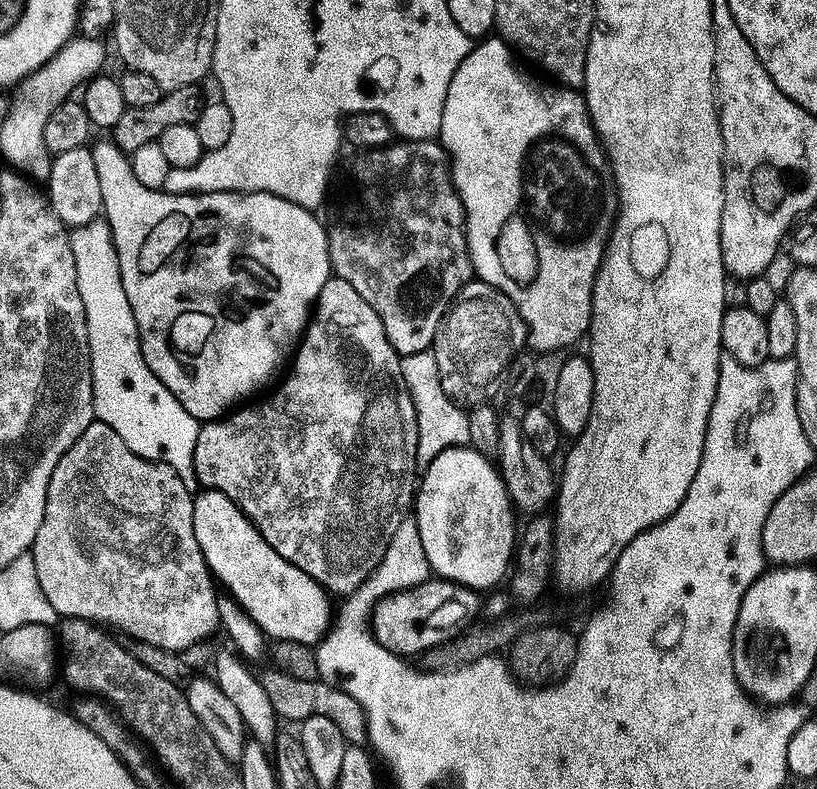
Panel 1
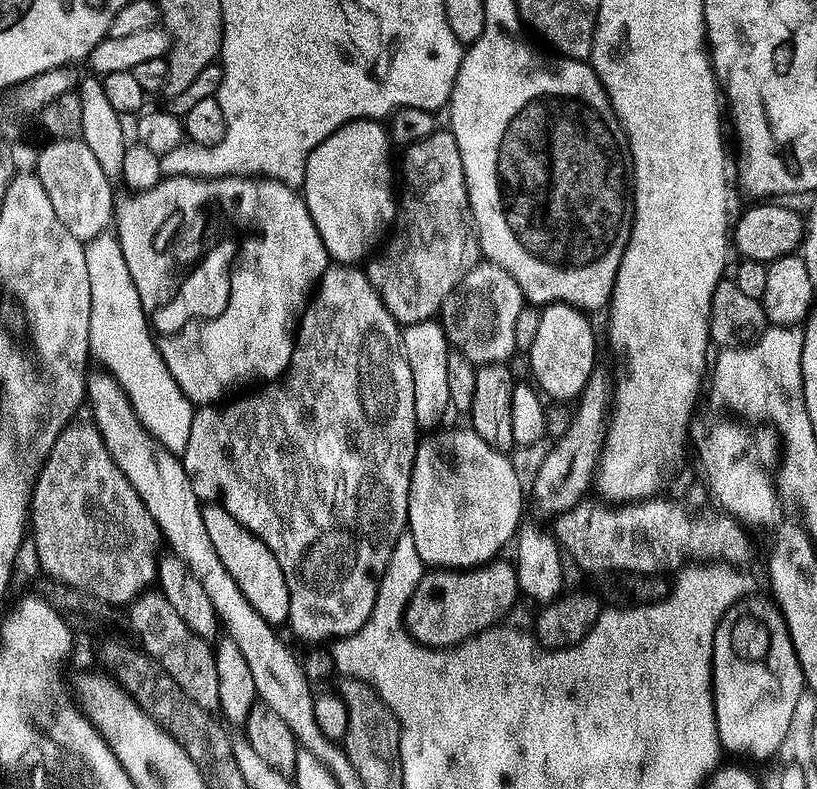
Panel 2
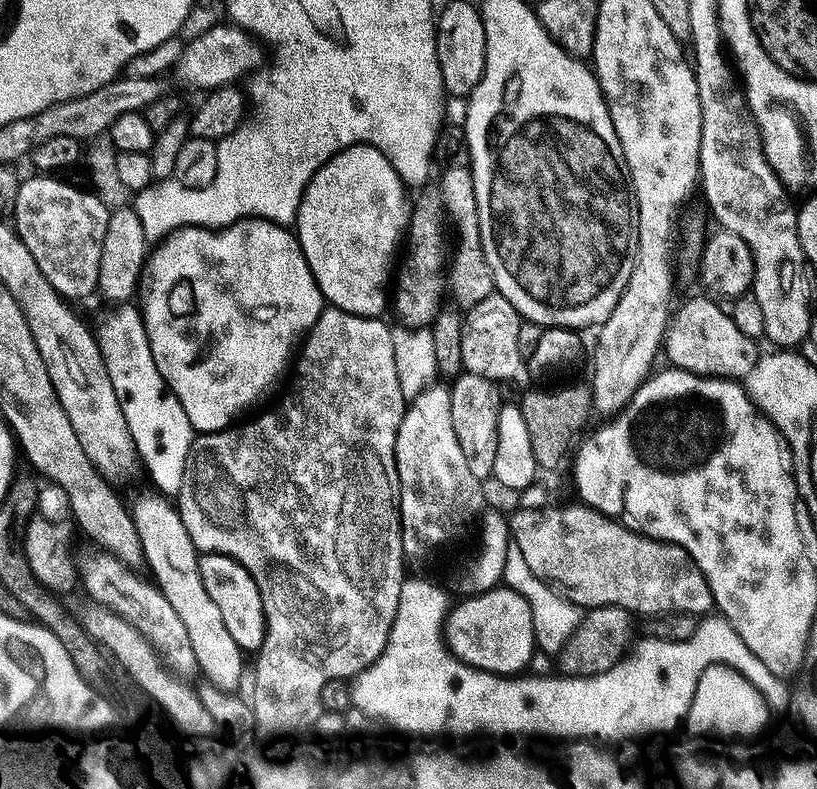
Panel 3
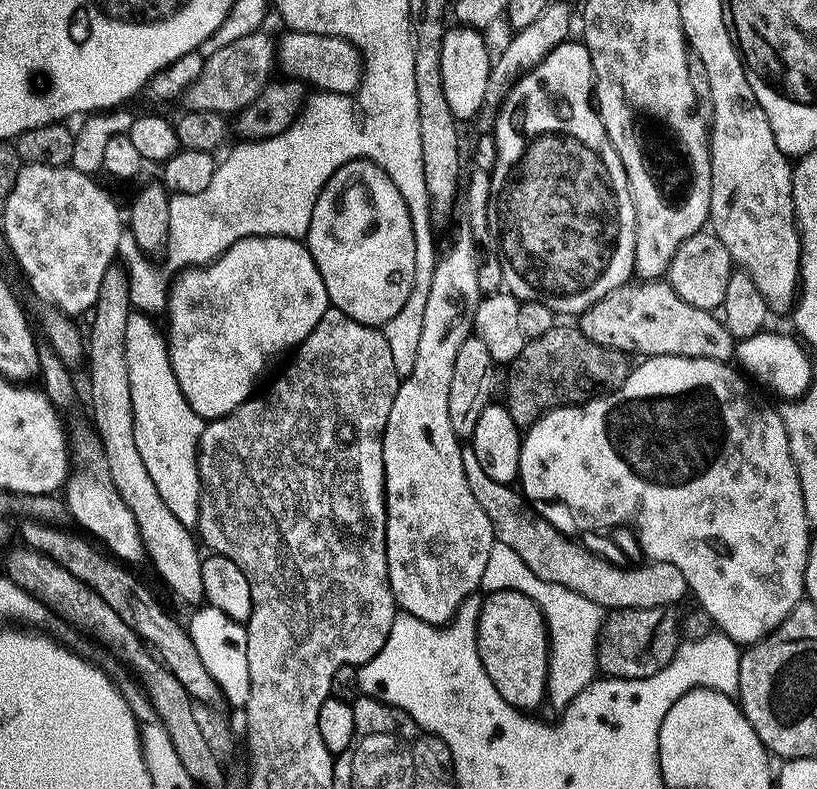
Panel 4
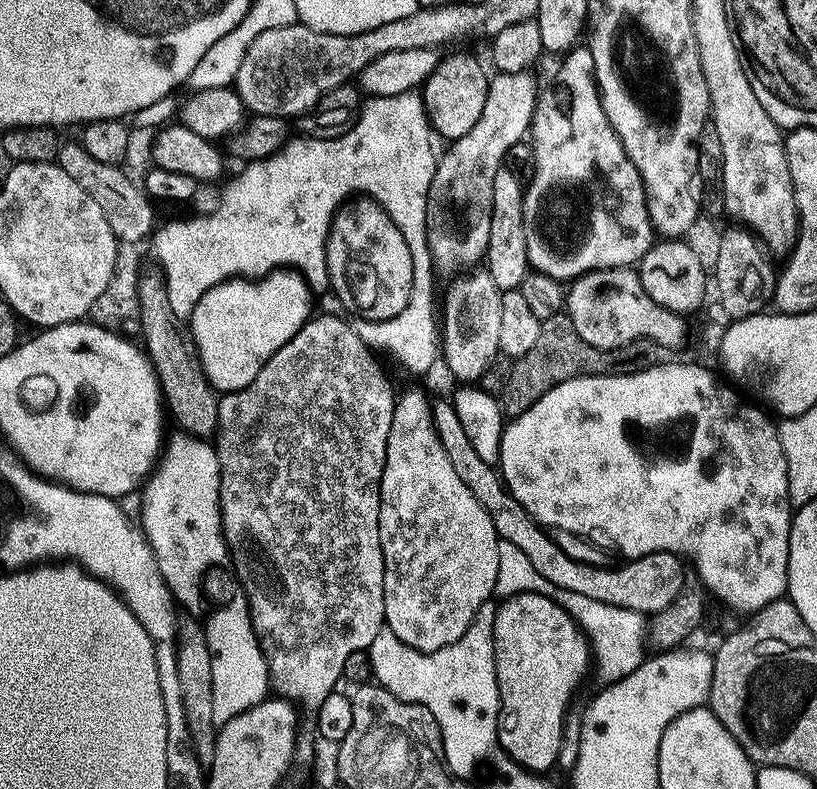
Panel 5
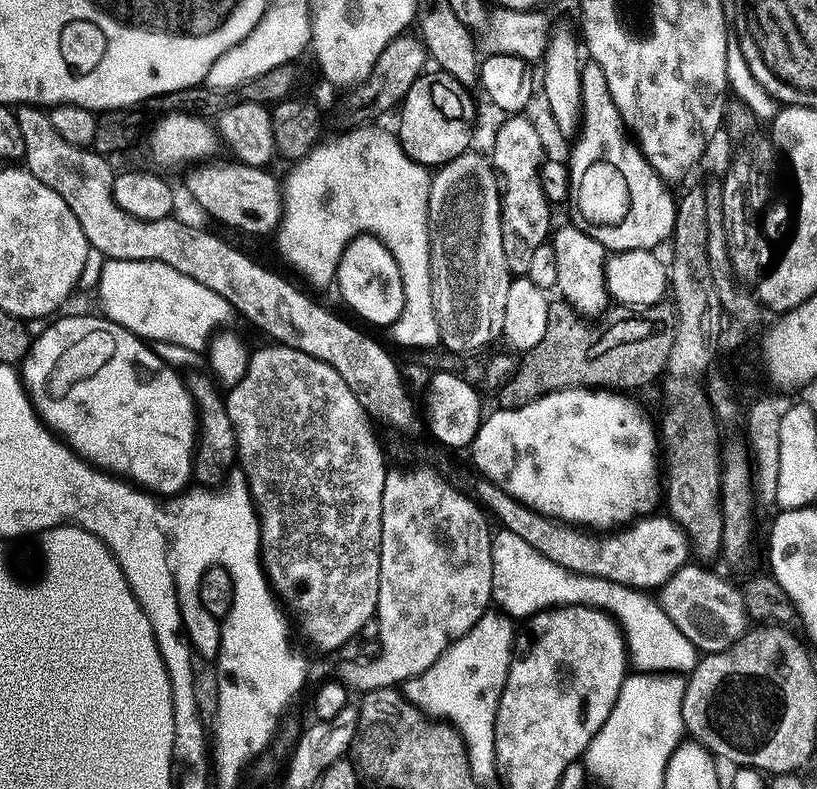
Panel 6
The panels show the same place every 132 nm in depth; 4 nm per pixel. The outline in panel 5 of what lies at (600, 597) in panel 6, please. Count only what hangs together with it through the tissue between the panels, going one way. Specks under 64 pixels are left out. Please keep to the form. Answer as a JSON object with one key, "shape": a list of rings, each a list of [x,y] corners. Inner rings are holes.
{"shape":[[[501,540],[498,550],[500,565],[498,566],[498,586],[496,596],[507,598],[521,596],[524,592],[533,592],[539,596],[550,598],[566,610],[581,632],[588,638],[592,646],[594,657],[594,676],[601,680],[601,685],[617,684],[630,674],[634,674],[641,668],[646,659],[644,647],[650,644],[650,624],[641,612],[634,610],[622,610],[618,606],[606,606],[606,602],[594,602],[594,598],[585,598],[582,594],[570,594],[570,590],[562,590],[554,586],[554,582],[546,582],[538,570],[534,570],[530,558],[518,550],[518,546],[510,546],[510,542]]]}

